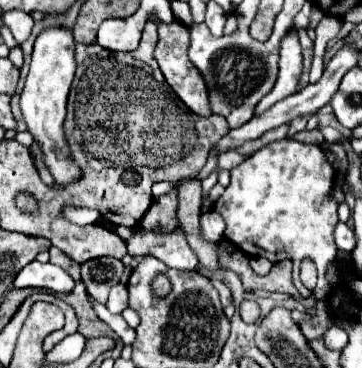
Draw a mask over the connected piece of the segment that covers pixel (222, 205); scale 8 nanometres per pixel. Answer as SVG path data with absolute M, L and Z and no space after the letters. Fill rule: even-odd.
M284 138L278 142L272 142L246 158L240 166L236 166L230 174L230 184L224 190L222 198L216 202L216 214L220 214L226 222L224 240L238 246L242 252L252 256L268 258L270 262L280 260L292 260L296 270L296 290L302 298L314 296L316 300L326 300L330 296L330 282L326 282L326 270L330 268L330 262L336 260L336 242L334 242L334 228L338 224L336 208L338 204L328 198L328 192L334 184L334 168L326 160L324 152L316 144L302 144L292 138ZM304 258L310 258L318 268L318 284L314 290L308 290L300 282L300 262Z

